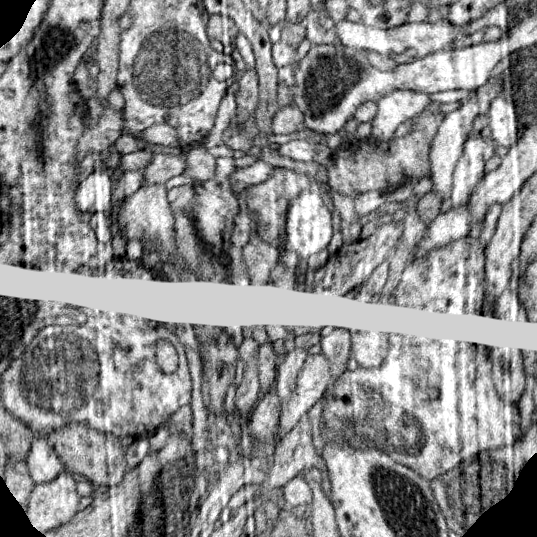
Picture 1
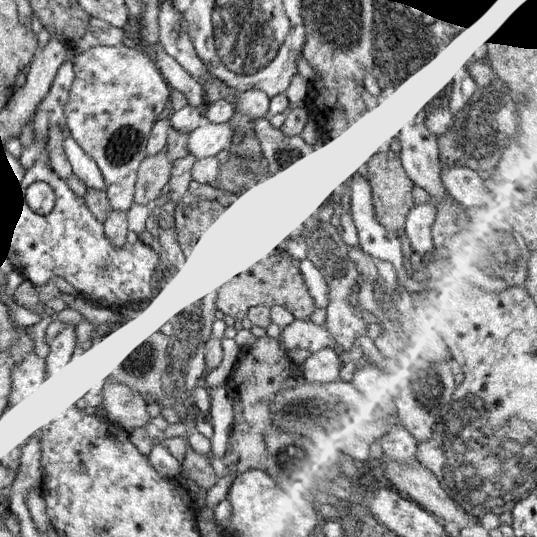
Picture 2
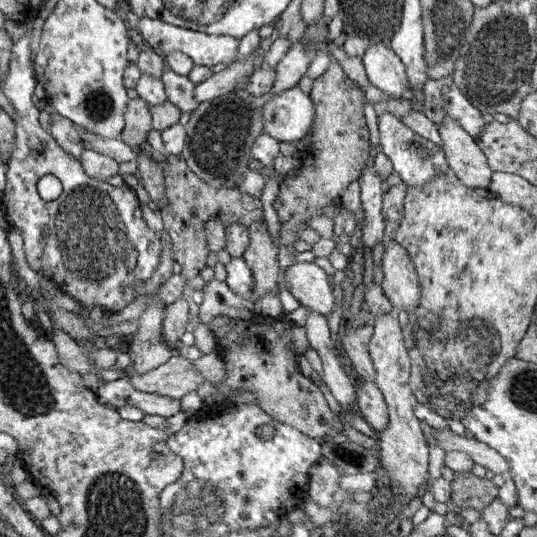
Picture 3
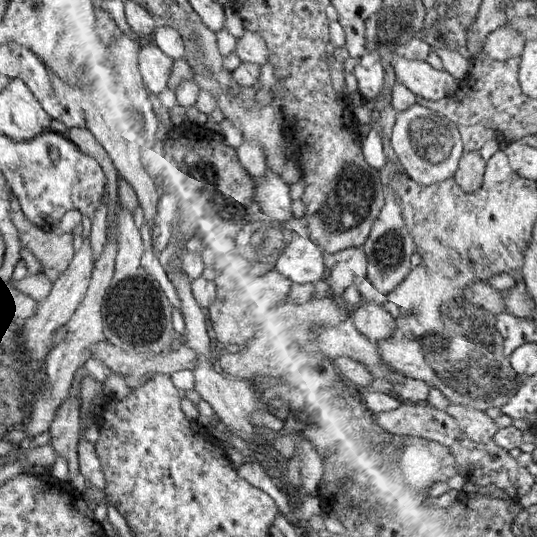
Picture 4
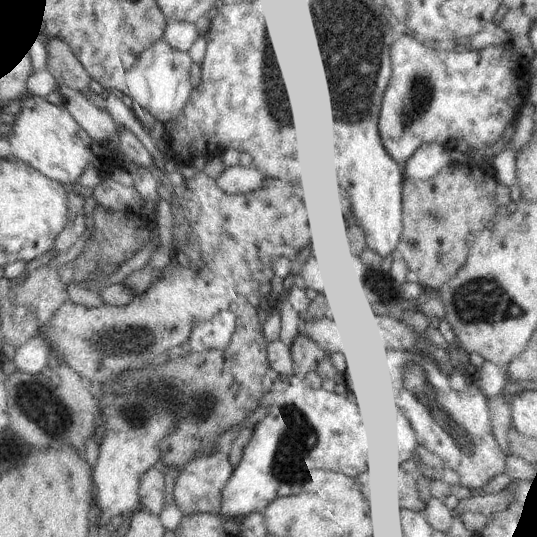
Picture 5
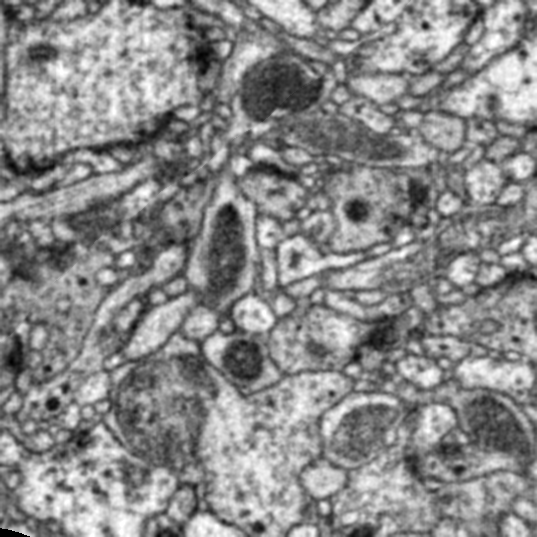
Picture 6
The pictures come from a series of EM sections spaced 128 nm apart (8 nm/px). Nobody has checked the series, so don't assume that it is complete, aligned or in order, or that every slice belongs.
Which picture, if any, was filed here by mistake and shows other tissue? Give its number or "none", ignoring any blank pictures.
5

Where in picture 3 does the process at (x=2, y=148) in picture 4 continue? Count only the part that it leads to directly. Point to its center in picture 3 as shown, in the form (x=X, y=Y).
(x=99, y=241)

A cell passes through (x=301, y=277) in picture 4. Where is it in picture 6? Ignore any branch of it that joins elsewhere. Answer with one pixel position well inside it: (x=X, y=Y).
(x=296, y=257)

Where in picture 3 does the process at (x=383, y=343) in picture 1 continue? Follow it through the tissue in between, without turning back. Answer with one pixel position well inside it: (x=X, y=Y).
(x=399, y=280)

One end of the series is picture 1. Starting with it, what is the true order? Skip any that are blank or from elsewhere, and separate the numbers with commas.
1, 3, 2, 6, 4

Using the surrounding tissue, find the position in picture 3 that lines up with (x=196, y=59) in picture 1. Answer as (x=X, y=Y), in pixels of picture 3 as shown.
(x=102, y=203)

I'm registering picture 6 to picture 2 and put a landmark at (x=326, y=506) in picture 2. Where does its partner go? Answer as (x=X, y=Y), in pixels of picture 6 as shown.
(x=122, y=248)

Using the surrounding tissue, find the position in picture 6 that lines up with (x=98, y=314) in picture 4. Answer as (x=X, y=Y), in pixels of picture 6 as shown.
(x=275, y=51)

